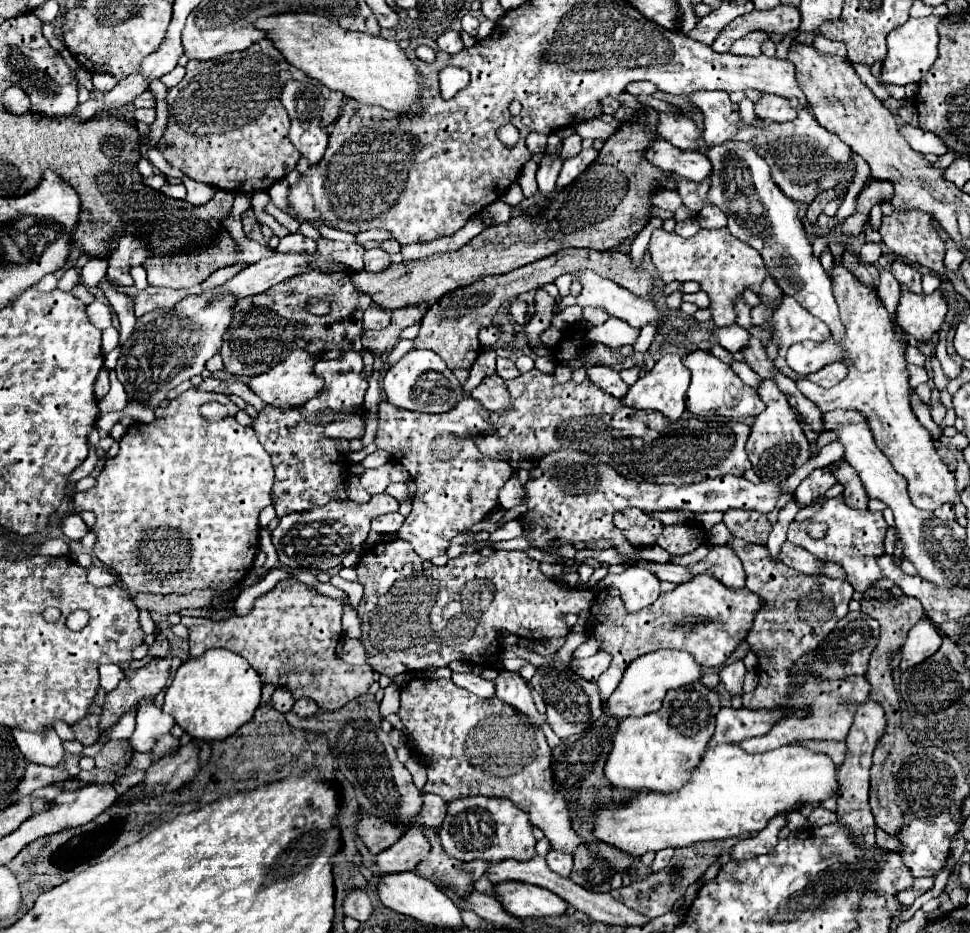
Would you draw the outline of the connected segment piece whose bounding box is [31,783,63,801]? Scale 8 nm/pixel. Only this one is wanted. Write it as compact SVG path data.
M56 783L52 786L48 786L46 788L36 790L31 795L38 798L44 798L45 800L52 801L54 800L58 794L63 791L61 783Z

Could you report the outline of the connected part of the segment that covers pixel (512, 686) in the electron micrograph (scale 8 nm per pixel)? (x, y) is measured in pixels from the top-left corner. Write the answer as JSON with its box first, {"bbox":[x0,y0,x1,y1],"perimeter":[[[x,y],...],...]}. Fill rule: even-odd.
{"bbox":[496,670,544,728],"perimeter":[[[502,670],[500,676],[496,678],[496,696],[510,704],[514,710],[522,712],[524,716],[530,718],[530,722],[540,728],[544,724],[544,716],[536,710],[534,700],[530,696],[530,690],[526,686],[526,682],[520,678],[520,674],[516,672],[506,672]]]}

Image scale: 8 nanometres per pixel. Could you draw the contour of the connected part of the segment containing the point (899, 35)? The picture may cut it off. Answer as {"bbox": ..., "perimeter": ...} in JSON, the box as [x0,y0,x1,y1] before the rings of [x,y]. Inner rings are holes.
{"bbox":[882,16,940,86],"perimeter":[[[926,16],[926,18],[910,18],[904,26],[892,30],[886,38],[888,42],[888,56],[882,64],[882,82],[888,84],[898,84],[898,86],[906,86],[910,82],[920,82],[920,78],[926,74],[926,70],[930,70],[930,66],[934,64],[938,52],[938,24],[940,24],[940,16]]]}

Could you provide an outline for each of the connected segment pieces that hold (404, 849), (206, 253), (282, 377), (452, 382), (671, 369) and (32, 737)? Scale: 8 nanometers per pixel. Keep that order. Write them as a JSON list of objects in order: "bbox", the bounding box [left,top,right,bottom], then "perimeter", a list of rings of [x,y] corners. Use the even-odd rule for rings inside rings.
[{"bbox":[376,828,430,874],"perimeter":[[[418,828],[406,832],[394,846],[376,856],[376,872],[382,874],[398,874],[406,870],[414,870],[414,866],[430,852],[430,844]]]},{"bbox":[144,232,238,288],"perimeter":[[[224,232],[214,246],[210,246],[208,250],[198,250],[192,254],[176,254],[176,256],[154,256],[154,258],[146,258],[144,260],[144,268],[148,272],[148,284],[150,286],[172,286],[172,288],[188,288],[188,286],[196,286],[202,280],[206,280],[212,272],[216,272],[218,268],[224,266],[232,266],[236,264],[236,254],[238,254],[238,246],[236,242],[230,238],[228,232]]]},{"bbox":[248,350,322,408],"perimeter":[[[294,350],[284,362],[276,364],[274,368],[270,368],[264,374],[252,376],[248,380],[248,388],[260,396],[266,404],[270,406],[278,406],[278,408],[288,408],[288,406],[302,406],[306,400],[314,398],[320,390],[322,390],[322,380],[314,376],[312,366],[314,366],[314,358],[306,352],[306,350]]]},{"bbox":[382,348,464,414],"perimeter":[[[418,348],[410,350],[404,358],[400,358],[394,366],[388,368],[382,380],[382,388],[390,404],[404,408],[404,410],[432,412],[432,414],[448,412],[450,408],[454,408],[454,404],[458,404],[464,398],[460,390],[460,382],[452,376],[446,362],[436,352],[418,350]]]},{"bbox":[622,352,690,420],"perimeter":[[[666,352],[662,358],[654,364],[652,370],[648,370],[644,376],[636,380],[636,384],[630,386],[628,394],[622,398],[624,404],[644,410],[658,410],[670,420],[678,420],[682,412],[686,410],[686,388],[690,382],[690,370],[682,364],[682,354],[678,352]]]},{"bbox":[12,730,66,768],"perimeter":[[[12,730],[12,736],[28,762],[56,768],[66,758],[66,750],[62,746],[62,740],[58,738],[58,734],[54,730],[48,730],[44,734]]]}]

